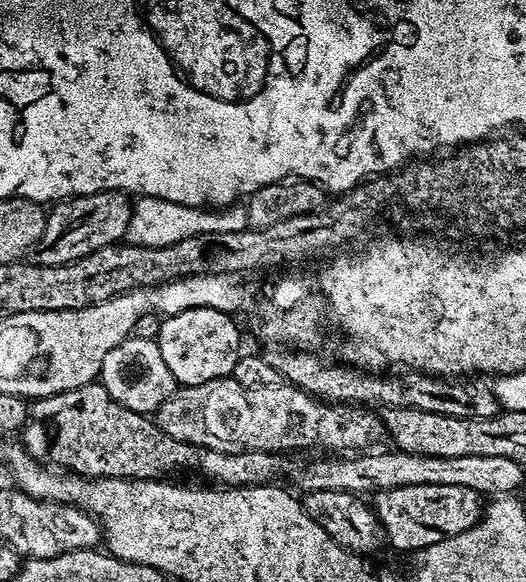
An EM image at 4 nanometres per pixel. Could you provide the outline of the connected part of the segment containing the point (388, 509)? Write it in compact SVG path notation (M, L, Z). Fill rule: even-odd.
M397 486L374 493L373 507L385 540L403 552L414 554L473 527L485 507L484 497L469 486Z

